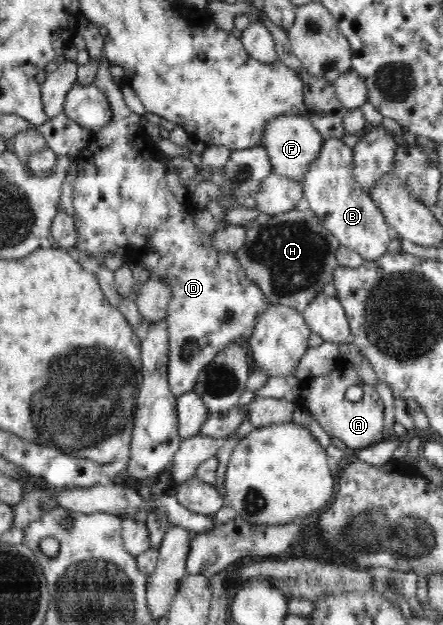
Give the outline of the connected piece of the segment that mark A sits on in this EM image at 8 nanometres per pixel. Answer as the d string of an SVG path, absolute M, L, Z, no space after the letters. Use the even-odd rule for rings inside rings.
M350 365L336 368L333 372L306 381L299 403L317 420L330 437L338 438L345 442L349 450L361 449L366 446L384 441L383 433L384 408L379 393L373 386L365 384ZM349 386L361 386L363 397L359 402L353 403L345 397Z

